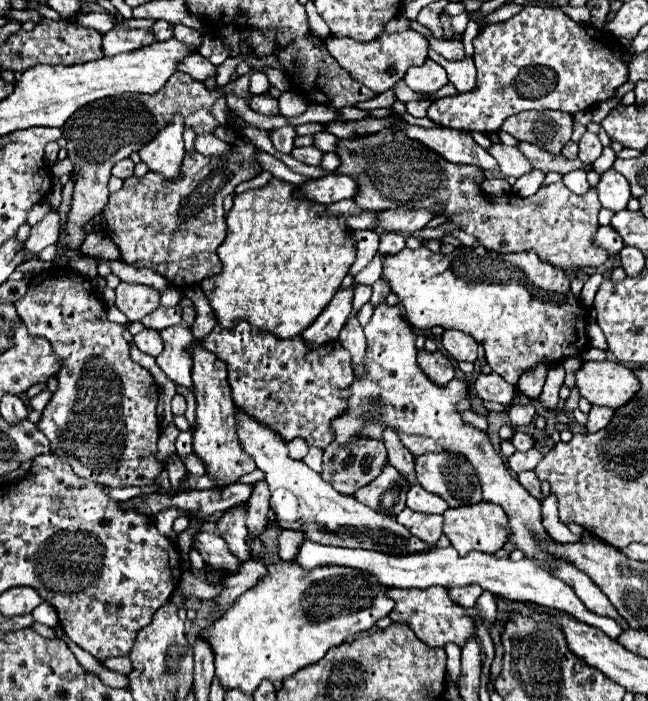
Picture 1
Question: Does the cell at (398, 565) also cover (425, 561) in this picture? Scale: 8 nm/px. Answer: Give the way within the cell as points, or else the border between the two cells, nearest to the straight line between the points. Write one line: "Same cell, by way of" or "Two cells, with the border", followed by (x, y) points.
Same cell, by way of (411, 564)

